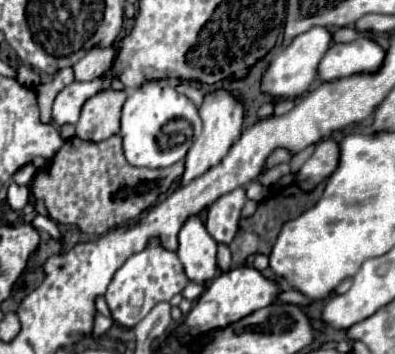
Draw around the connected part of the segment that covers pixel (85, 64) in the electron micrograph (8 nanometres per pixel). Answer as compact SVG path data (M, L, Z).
M94 47L86 53L86 57L82 57L72 69L74 69L74 79L76 81L92 81L96 77L102 77L104 71L108 71L112 67L114 61L114 47L102 49L102 47Z

